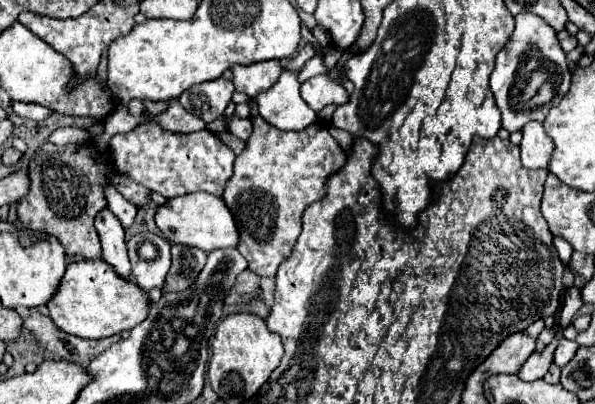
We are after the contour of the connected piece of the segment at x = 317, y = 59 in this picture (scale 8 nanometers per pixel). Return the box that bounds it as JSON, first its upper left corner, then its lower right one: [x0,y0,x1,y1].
[298,56,326,84]

